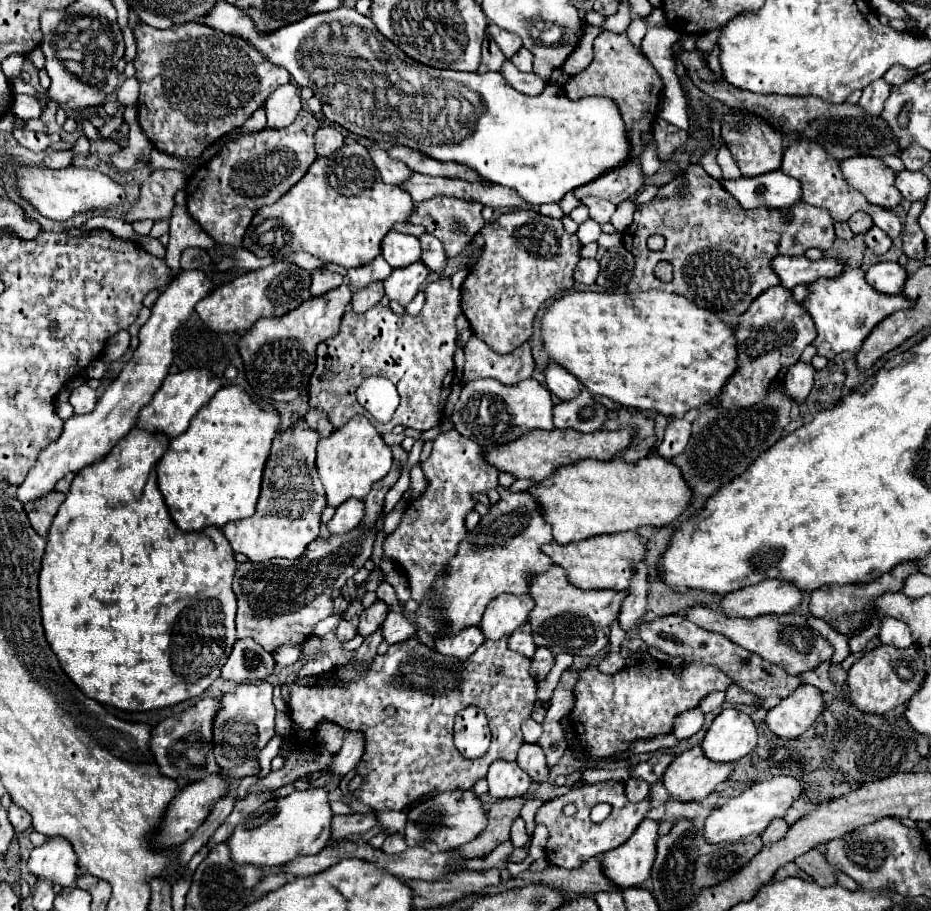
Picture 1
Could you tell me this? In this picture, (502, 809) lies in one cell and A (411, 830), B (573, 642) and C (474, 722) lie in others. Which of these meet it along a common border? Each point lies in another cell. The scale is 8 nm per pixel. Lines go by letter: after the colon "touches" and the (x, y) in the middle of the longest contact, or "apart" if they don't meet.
A: touches (478, 835)
B: apart
C: apart

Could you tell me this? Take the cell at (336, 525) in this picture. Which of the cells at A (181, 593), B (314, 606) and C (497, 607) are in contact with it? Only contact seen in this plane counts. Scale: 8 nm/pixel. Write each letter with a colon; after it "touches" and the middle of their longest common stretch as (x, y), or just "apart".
A: apart
B: touches (347, 532)
C: apart

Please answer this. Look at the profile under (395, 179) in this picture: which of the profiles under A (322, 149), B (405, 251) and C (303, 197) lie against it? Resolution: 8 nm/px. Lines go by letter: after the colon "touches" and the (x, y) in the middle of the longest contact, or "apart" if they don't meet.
A: apart
B: apart
C: touches (378, 171)

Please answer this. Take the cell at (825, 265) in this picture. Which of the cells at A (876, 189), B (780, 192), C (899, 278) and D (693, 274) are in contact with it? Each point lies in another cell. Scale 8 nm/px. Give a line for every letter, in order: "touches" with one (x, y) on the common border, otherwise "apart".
A: apart
B: apart
C: apart
D: touches (777, 256)

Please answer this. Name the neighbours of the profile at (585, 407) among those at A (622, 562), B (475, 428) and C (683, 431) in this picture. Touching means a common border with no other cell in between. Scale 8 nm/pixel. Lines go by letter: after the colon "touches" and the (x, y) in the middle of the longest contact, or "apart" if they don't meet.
A: apart
B: touches (553, 417)
C: apart

